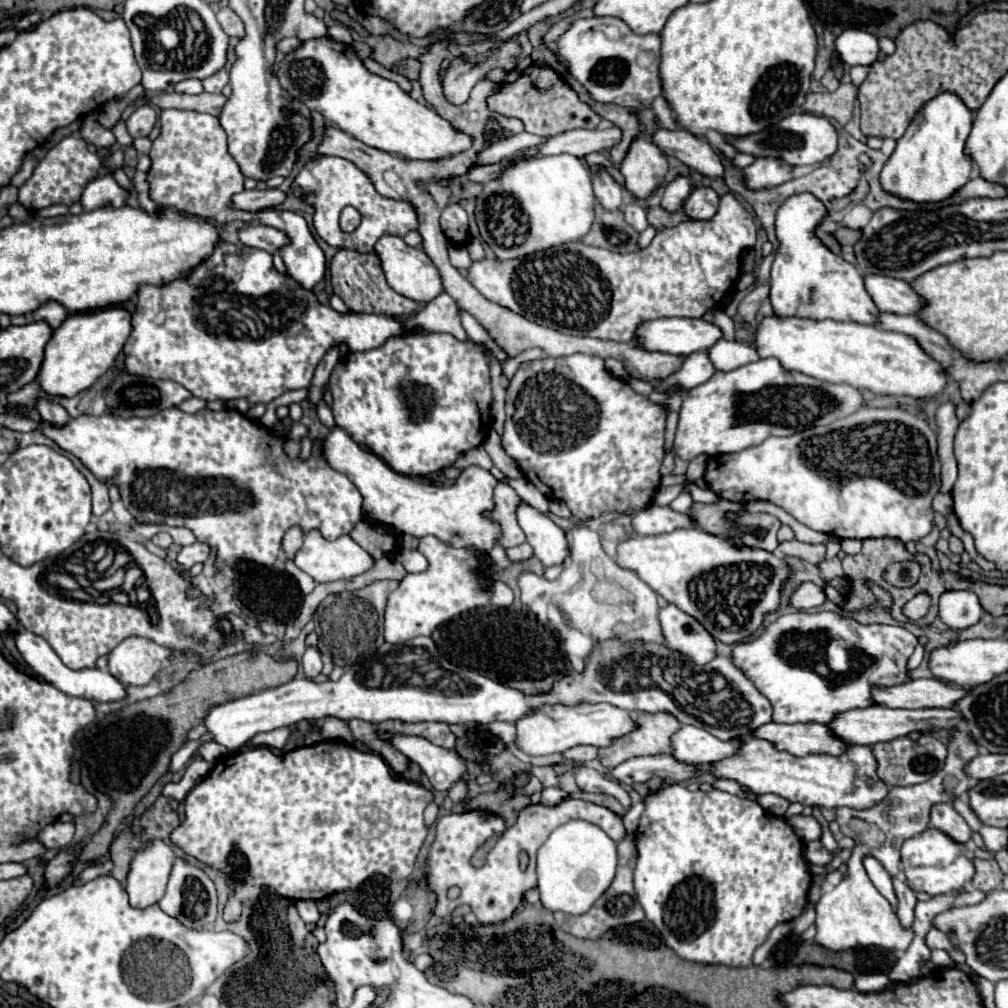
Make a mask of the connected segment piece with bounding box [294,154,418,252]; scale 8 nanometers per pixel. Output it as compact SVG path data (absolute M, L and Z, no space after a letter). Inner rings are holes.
M318 154L316 160L308 162L308 164L300 170L300 174L296 176L294 184L300 186L300 188L304 188L304 190L308 192L306 202L310 202L310 204L316 208L316 212L314 212L314 228L316 228L318 236L320 236L324 242L328 242L330 246L334 246L334 248L354 248L354 250L358 250L358 252L370 252L370 250L374 250L374 244L376 244L382 236L400 236L400 238L402 238L402 236L406 236L410 230L416 230L416 228L418 228L416 214L414 214L412 206L410 206L408 202L396 202L396 200L390 200L390 198L380 196L380 194L374 190L374 186L372 186L372 182L368 180L368 176L364 176L350 160ZM344 206L354 206L354 208L362 214L360 226L358 226L354 232L350 232L350 234L344 232L344 230L340 228L340 224L338 224L340 212L342 212Z

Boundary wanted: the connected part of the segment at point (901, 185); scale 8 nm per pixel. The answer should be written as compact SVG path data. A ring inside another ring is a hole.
M950 92L932 98L912 120L906 134L898 140L894 154L882 168L880 182L888 194L902 200L926 204L940 202L956 194L972 174L972 162L964 156L964 144L972 128L972 112Z

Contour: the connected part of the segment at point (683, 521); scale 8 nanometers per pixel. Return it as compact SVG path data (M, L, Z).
M652 504L634 516L632 526L640 536L658 536L676 528L692 528L696 526L696 522L688 514L674 512L668 506Z

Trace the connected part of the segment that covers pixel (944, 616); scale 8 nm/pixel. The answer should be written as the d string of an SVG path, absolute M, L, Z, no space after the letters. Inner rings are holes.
M952 590L940 596L940 620L952 630L964 630L980 622L984 610L974 592Z

